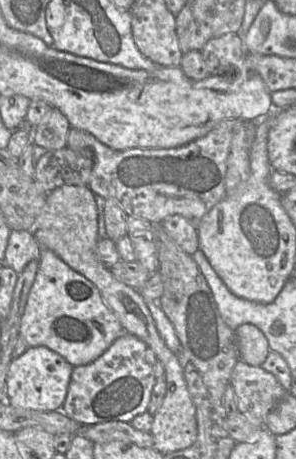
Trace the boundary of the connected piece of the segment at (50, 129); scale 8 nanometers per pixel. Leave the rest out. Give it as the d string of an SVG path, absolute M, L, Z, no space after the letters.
M52 108L47 117L32 131L34 144L47 151L67 146L67 137L71 126L66 116L57 108Z

